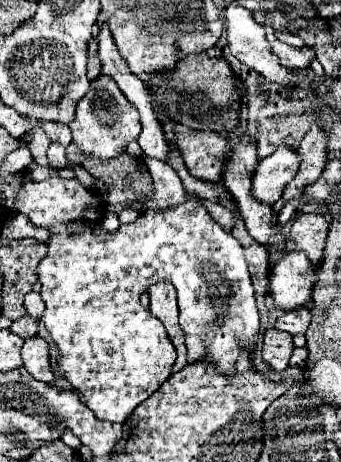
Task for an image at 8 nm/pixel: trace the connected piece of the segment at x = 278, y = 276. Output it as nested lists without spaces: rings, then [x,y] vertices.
[[[282,252],[268,272],[268,294],[276,308],[298,308],[312,300],[316,270],[304,252]]]

